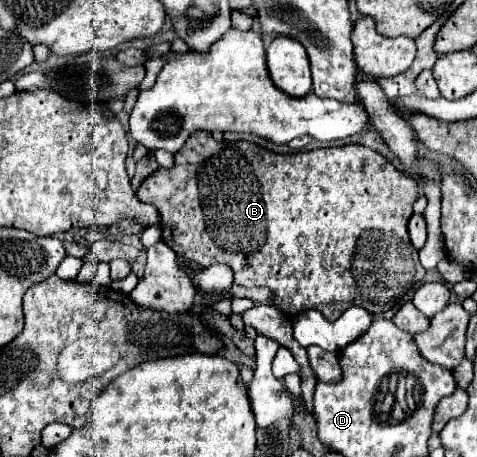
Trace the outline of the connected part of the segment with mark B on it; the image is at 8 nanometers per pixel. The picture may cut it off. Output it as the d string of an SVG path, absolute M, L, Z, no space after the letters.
M196 133L188 139L188 143L182 147L182 151L176 155L176 165L172 169L160 169L154 175L150 175L138 189L138 199L142 203L150 203L160 213L160 229L162 229L162 241L178 255L188 261L196 261L198 265L214 265L214 263L226 263L234 271L236 285L242 287L268 287L274 297L270 303L274 303L276 309L280 309L282 315L288 319L298 317L304 311L318 309L328 321L336 321L340 313L344 313L350 305L360 305L368 309L370 313L378 313L382 309L388 311L396 305L396 301L412 289L412 285L420 283L424 279L424 267L418 261L418 251L412 247L406 221L412 217L412 205L420 197L418 183L406 175L404 171L398 171L384 155L364 147L364 145L344 145L344 147L330 147L330 149L314 149L294 155L276 155L262 147L256 147L248 141L236 141L236 143L218 143L208 133Z

